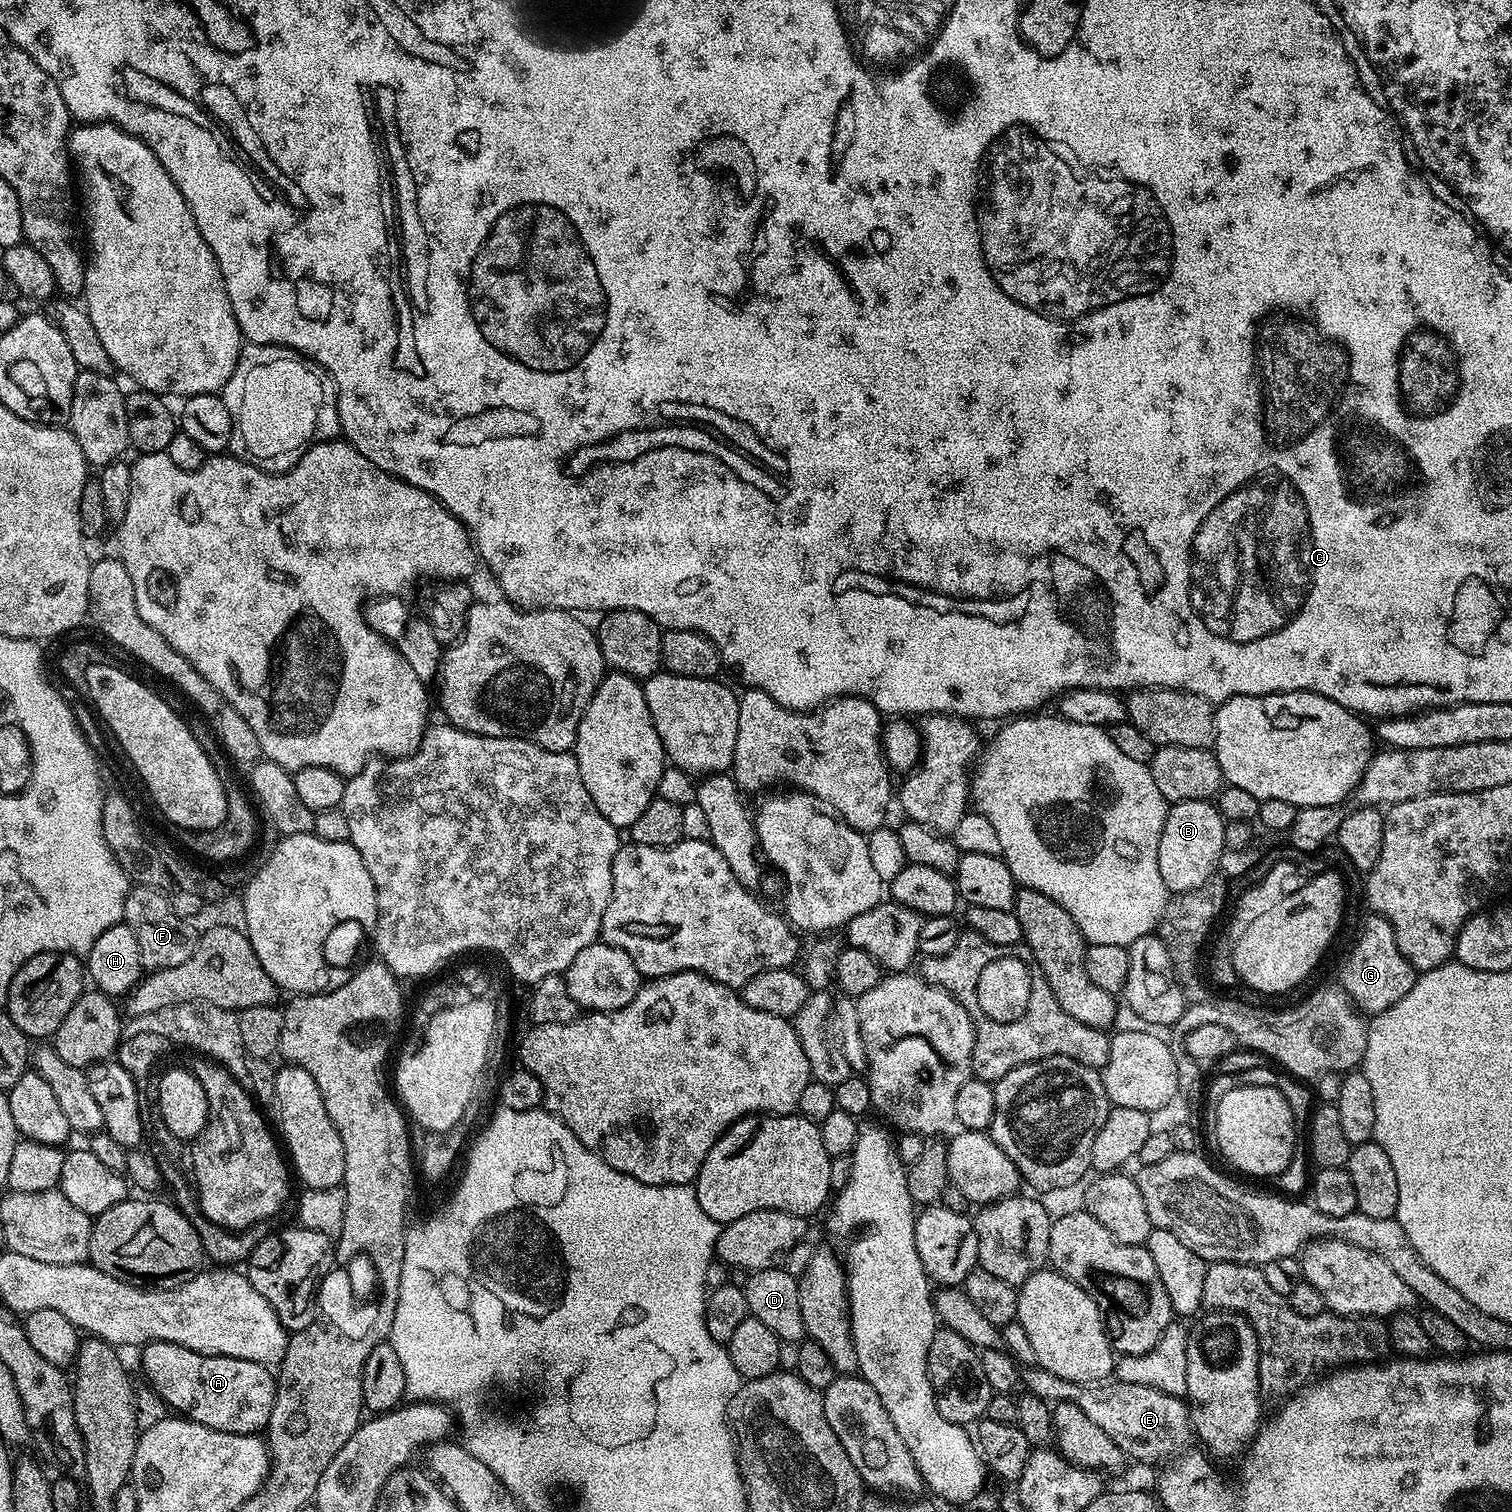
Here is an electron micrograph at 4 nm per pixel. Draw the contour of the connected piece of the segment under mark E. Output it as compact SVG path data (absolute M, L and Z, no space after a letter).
M1039 1366L1023 1369L1022 1384L1027 1395L1036 1396L1049 1406L1078 1406L1078 1410L1082 1410L1090 1422L1095 1422L1101 1430L1110 1434L1110 1438L1114 1438L1125 1457L1132 1459L1133 1456L1144 1464L1163 1465L1179 1457L1189 1447L1188 1439L1194 1436L1189 1405L1179 1396L1154 1390L1154 1386L1138 1386L1134 1382L1100 1382L1089 1386L1058 1378L1058 1374L1050 1374L1050 1370Z

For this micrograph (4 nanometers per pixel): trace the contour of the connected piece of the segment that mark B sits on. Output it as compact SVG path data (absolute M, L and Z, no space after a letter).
M1177 800L1169 807L1166 822L1162 826L1162 838L1158 838L1158 870L1162 874L1162 882L1169 893L1198 890L1202 882L1217 875L1220 859L1226 856L1224 846L1225 818L1212 800Z

